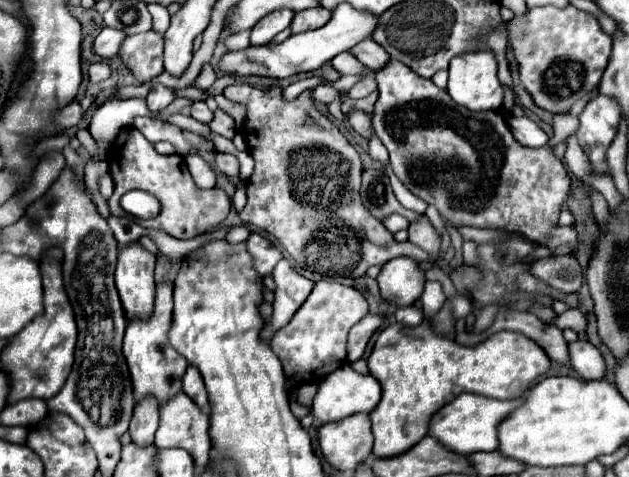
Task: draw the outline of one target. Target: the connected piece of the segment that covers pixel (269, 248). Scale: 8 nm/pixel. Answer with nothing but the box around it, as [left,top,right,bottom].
[247,234,283,276]

